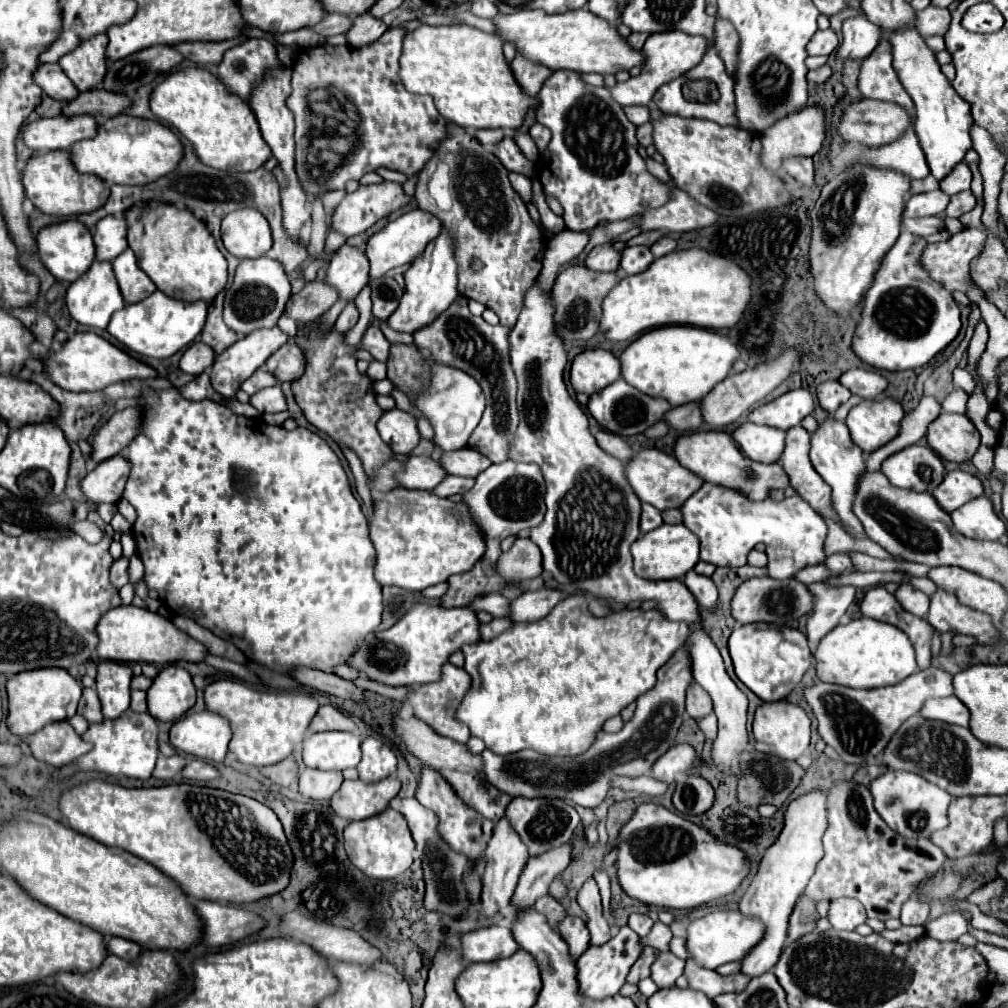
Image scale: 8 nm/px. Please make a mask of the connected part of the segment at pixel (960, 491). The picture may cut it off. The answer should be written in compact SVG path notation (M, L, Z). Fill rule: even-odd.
M950 471L946 473L944 481L934 489L932 495L946 513L952 513L960 505L964 505L974 497L980 497L982 493L984 491L978 477L966 471Z

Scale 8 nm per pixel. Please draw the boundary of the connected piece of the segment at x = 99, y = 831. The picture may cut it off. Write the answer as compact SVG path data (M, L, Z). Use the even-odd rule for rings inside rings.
M92 779L72 787L70 791L64 791L60 797L60 811L72 829L96 839L98 843L124 849L152 863L168 877L178 881L184 893L194 901L208 899L242 905L272 897L290 883L290 865L294 863L294 855L290 851L282 823L270 807L246 795L188 783L150 789L126 789L102 779Z

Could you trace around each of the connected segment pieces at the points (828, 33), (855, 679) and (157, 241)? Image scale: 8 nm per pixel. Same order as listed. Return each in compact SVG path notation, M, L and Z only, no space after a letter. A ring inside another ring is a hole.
M832 29L816 31L808 43L808 55L830 55L838 47L838 37Z
M866 617L852 619L850 623L836 625L832 631L828 631L820 639L814 651L814 659L816 659L816 675L820 681L838 683L854 689L896 685L904 677L918 671L914 647L906 637L906 633L902 633L894 625Z
M174 205L130 207L126 211L128 245L134 251L142 271L168 297L180 301L212 301L226 285L226 259L218 251L206 225L188 209Z

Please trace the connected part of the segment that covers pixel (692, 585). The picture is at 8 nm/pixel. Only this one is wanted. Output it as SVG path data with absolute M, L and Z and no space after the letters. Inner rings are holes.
M690 571L684 577L684 585L696 597L698 605L704 605L706 609L714 609L716 607L718 591L716 591L716 587L714 587L714 583L712 583L710 577L704 577L704 575L698 575L696 571Z

